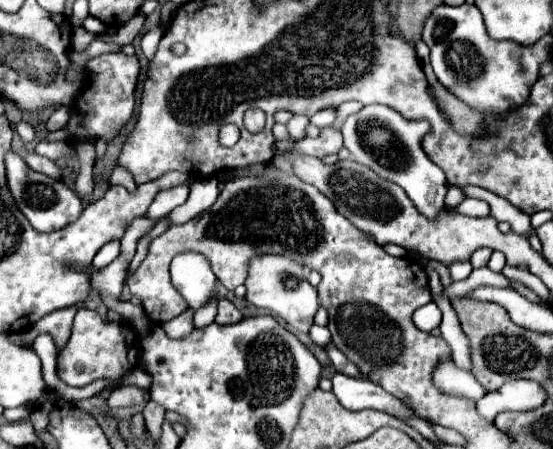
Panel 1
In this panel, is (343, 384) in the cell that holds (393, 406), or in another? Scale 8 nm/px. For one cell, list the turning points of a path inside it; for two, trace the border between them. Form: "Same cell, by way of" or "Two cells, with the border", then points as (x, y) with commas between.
Same cell, by way of (375, 400)

